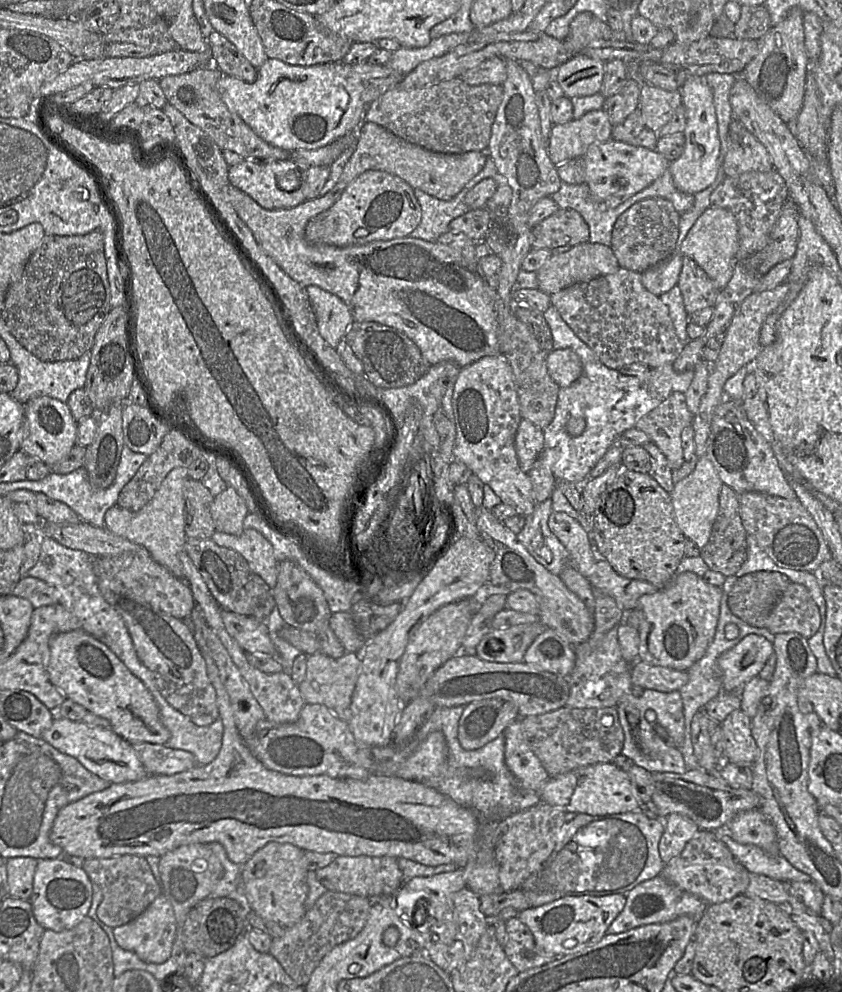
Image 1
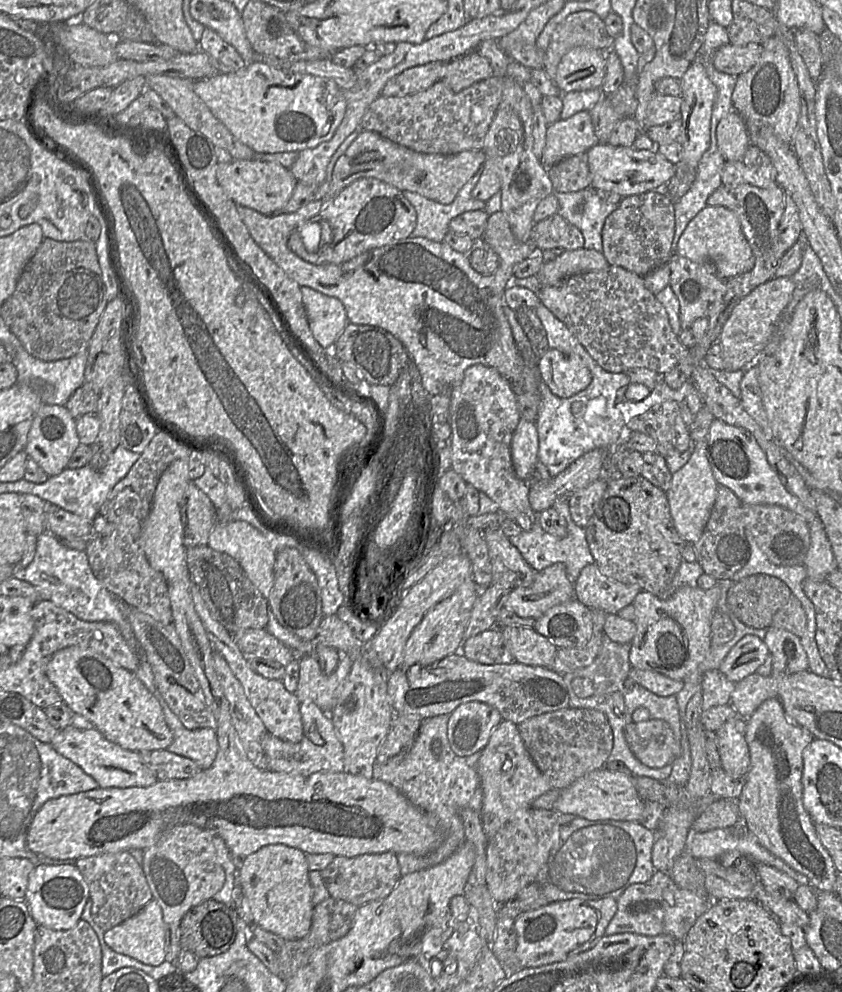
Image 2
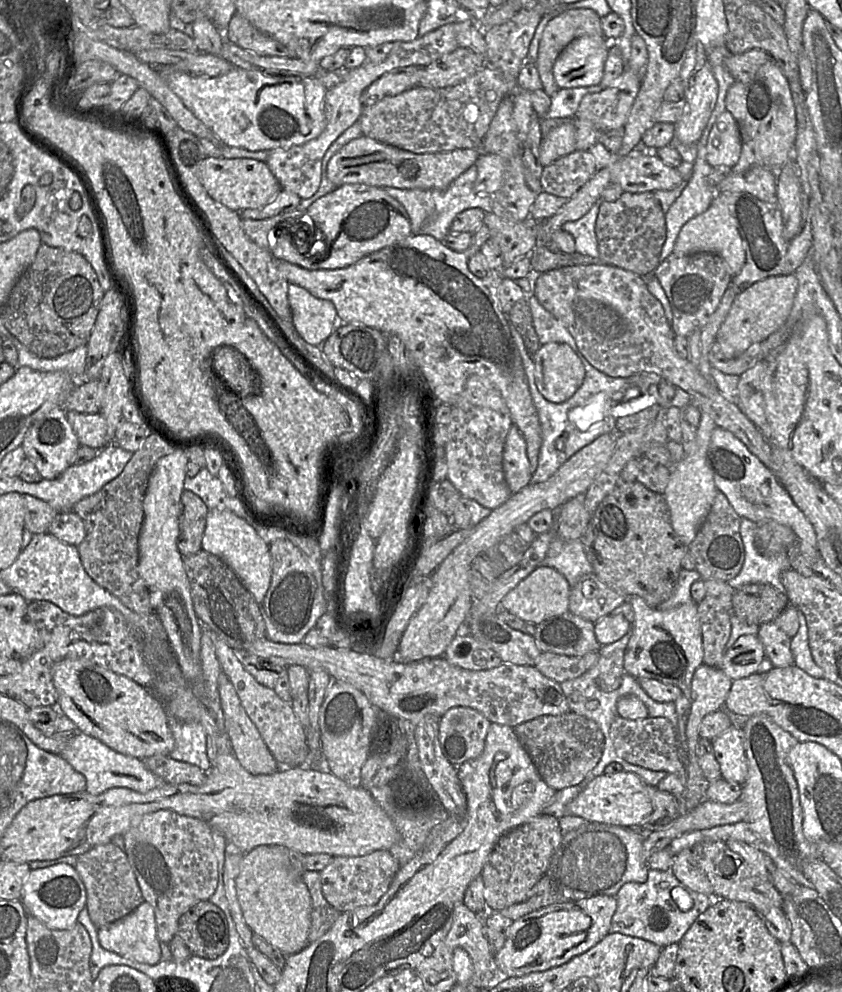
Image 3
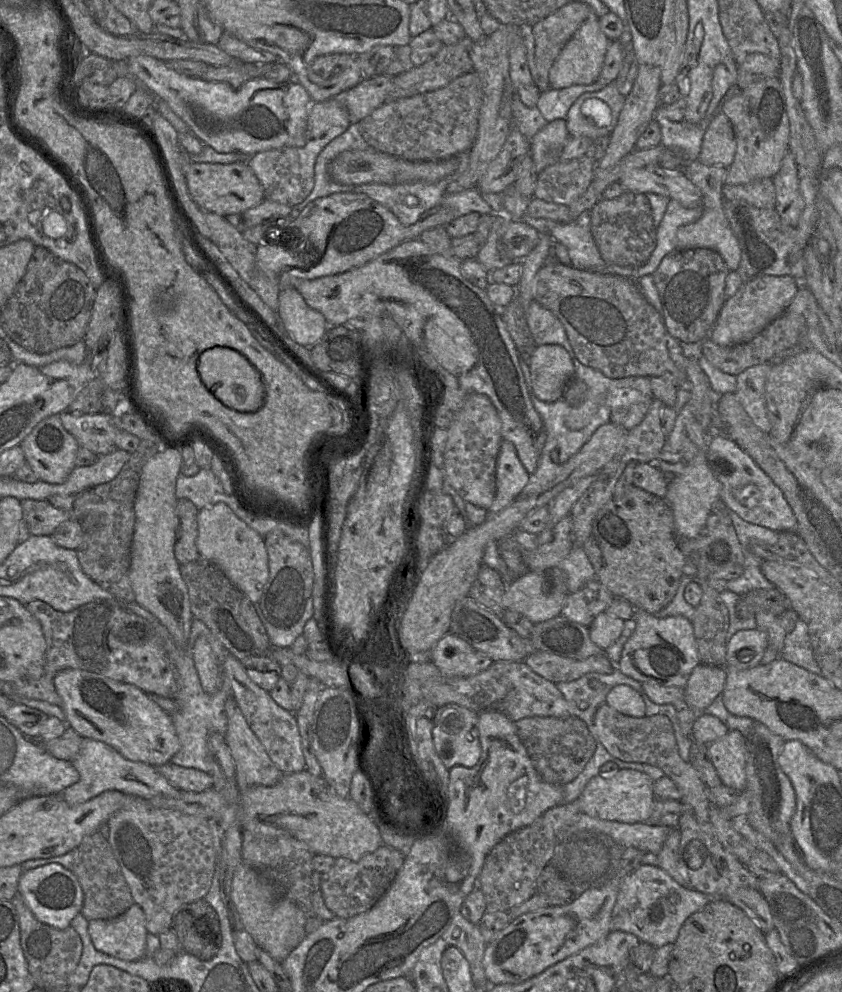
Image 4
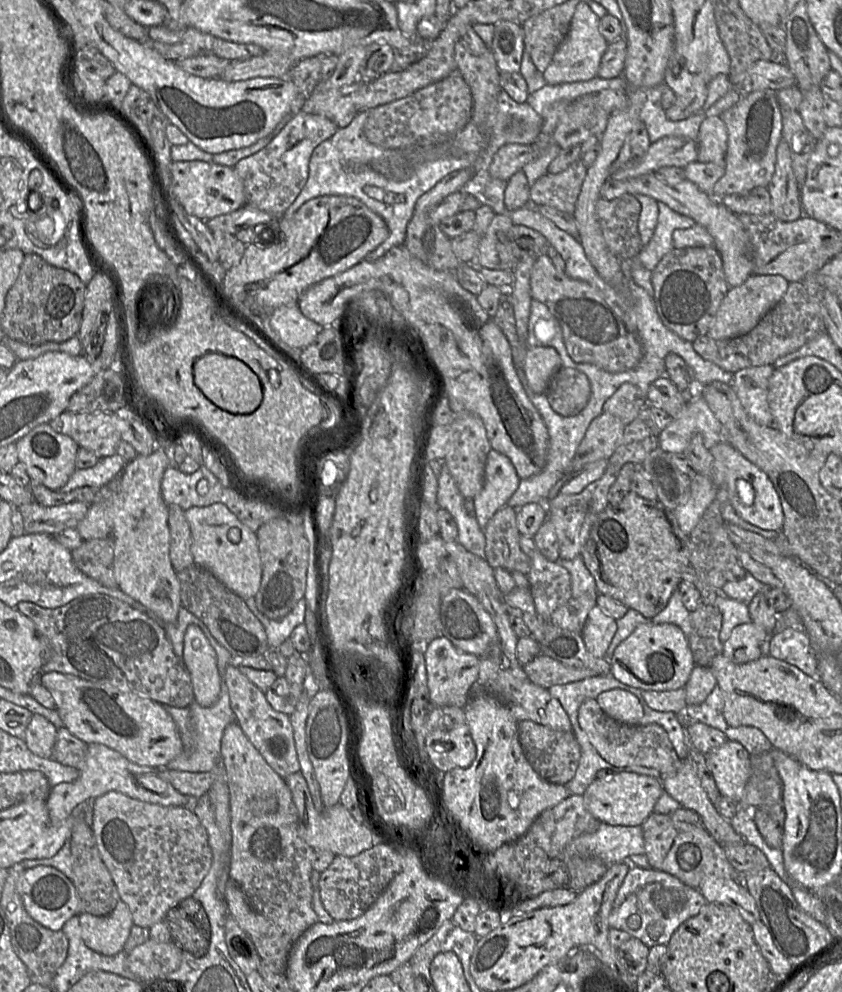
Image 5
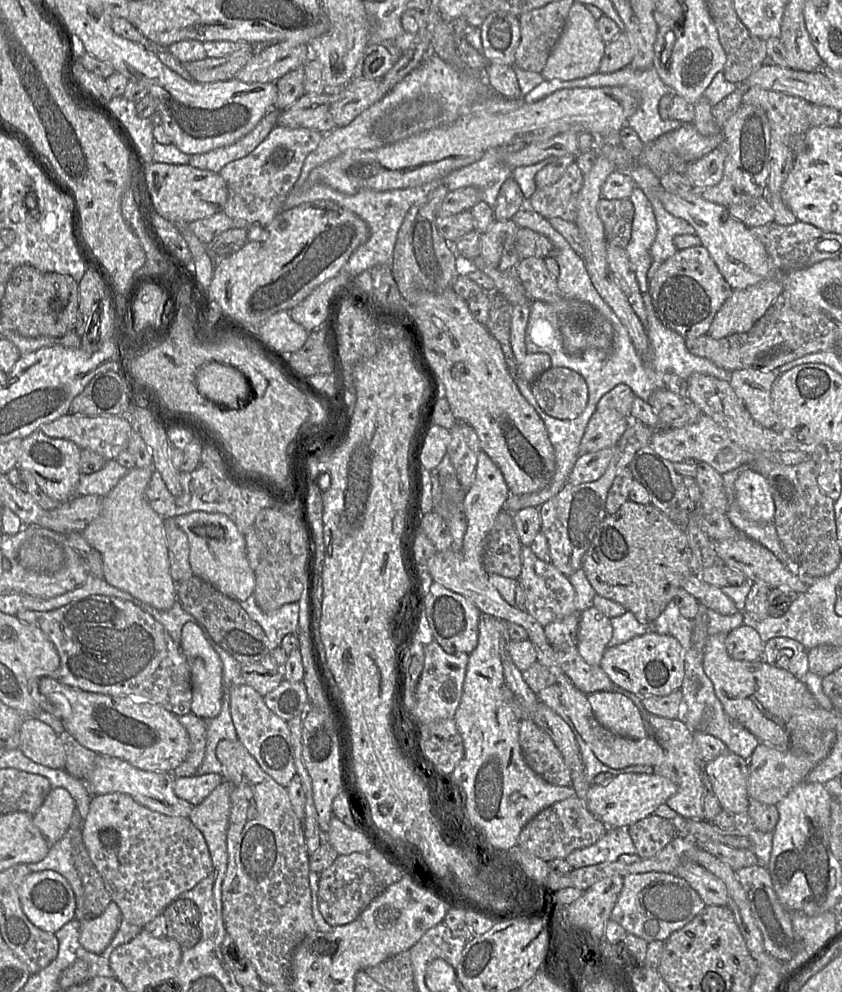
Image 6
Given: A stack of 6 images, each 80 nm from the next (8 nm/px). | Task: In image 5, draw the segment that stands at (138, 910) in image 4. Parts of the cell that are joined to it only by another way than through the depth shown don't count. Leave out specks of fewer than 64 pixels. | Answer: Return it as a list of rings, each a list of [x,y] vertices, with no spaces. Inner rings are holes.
[[[122,901],[107,916],[80,913],[79,920],[85,945],[105,956],[115,956],[124,951],[134,926],[132,914]]]

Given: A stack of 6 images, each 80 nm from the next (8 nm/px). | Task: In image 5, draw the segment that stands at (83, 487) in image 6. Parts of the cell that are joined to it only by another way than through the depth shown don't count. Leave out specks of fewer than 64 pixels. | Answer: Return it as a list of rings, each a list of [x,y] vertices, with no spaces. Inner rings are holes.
[[[117,453],[102,457],[90,468],[75,469],[70,479],[59,492],[68,493],[82,487],[102,487],[124,469],[126,461]]]

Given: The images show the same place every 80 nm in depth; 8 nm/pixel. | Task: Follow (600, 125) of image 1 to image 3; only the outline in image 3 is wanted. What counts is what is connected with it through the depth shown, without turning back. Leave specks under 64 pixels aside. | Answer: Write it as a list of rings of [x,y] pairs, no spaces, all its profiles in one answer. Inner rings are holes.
[[[575,121],[553,128],[543,138],[540,148],[540,162],[543,167],[549,166],[559,158],[576,150],[575,145]]]

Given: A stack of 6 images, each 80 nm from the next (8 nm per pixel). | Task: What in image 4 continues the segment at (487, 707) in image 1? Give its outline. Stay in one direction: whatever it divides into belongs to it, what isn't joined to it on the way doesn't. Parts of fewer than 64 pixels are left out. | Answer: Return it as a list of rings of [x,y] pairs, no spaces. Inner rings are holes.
[[[448,704],[436,710],[433,724],[434,747],[447,769],[476,765],[481,756],[476,712]]]

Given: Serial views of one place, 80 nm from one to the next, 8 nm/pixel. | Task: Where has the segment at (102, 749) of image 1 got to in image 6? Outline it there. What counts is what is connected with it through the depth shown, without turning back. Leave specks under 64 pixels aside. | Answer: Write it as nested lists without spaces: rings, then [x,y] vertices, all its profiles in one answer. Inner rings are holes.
[[[98,755],[95,767],[86,784],[92,796],[108,793],[124,793],[146,808],[172,817],[189,817],[194,806],[179,798],[173,789],[174,778],[167,772],[145,771],[122,759]],[[62,787],[51,788],[41,807],[33,814],[33,823],[50,846],[56,844],[70,827],[76,803]]]

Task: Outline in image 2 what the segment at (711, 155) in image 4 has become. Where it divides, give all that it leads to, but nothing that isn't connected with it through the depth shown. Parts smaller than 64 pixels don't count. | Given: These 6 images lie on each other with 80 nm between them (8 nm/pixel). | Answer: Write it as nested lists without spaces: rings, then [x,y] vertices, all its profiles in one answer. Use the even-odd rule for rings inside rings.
[[[732,110],[720,120],[716,129],[716,141],[726,162],[735,162],[744,156],[750,138],[744,119],[739,113]]]

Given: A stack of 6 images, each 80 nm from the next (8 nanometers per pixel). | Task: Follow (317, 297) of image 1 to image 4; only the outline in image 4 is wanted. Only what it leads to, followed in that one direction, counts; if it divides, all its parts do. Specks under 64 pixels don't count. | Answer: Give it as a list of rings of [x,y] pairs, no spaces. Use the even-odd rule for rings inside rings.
[[[295,288],[280,291],[276,312],[289,337],[304,347],[315,345],[328,329],[324,316],[310,308]]]

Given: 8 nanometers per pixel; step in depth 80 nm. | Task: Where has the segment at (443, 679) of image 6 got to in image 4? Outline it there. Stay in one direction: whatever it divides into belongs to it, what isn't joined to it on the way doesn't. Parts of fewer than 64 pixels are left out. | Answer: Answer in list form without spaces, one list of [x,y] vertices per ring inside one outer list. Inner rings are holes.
[[[447,633],[429,652],[428,659],[447,677],[468,677],[486,670],[493,660],[465,640]]]

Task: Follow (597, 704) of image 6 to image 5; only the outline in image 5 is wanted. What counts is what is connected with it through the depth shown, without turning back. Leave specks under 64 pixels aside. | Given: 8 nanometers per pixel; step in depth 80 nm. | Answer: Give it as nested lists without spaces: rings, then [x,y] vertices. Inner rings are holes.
[[[620,688],[602,692],[595,700],[609,717],[624,724],[639,725],[644,716],[639,699]]]

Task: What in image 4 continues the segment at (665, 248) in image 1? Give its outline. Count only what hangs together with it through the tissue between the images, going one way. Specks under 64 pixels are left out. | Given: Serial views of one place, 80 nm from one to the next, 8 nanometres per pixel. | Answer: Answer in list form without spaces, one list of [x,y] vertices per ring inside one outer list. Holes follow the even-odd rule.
[[[625,192],[614,199],[603,198],[592,208],[589,215],[592,234],[606,263],[641,266],[648,261],[657,244],[657,227],[653,222],[646,194]]]

